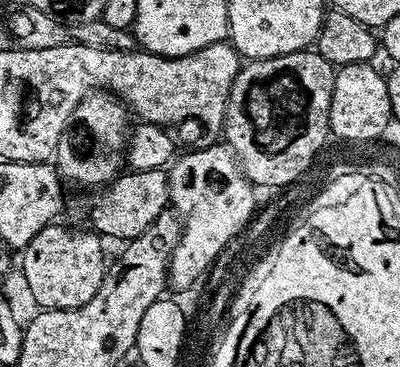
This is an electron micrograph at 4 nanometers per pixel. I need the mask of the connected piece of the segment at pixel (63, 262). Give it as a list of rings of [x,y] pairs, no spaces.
[[[53,222],[23,248],[24,280],[41,309],[77,308],[98,294],[98,286],[104,281],[106,259],[101,237],[95,231],[87,231],[63,228],[60,222]]]

